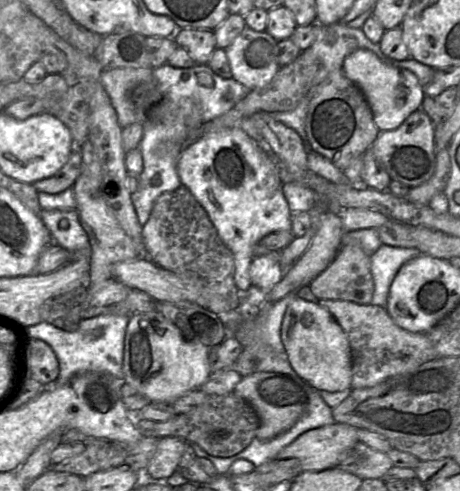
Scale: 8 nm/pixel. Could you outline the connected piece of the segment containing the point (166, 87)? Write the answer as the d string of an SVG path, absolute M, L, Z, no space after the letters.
M164 63L153 69L153 75L164 96L183 96L199 100L205 122L231 111L251 91L234 78L224 79L218 76L208 64L196 64L190 68L176 68Z

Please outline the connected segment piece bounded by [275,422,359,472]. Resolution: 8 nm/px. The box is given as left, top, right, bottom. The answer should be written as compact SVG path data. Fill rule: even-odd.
M334 422L333 424L310 430L284 447L275 459L296 458L301 463L302 472L322 471L336 467L344 456L344 453L359 440L357 430L358 428L352 425L340 422Z

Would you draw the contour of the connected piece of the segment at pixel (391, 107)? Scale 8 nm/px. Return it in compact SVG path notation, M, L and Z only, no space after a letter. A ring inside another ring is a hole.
M357 49L350 53L342 66L344 75L364 94L380 132L394 130L414 111L421 107L424 87L417 76L408 69L388 65L370 50Z

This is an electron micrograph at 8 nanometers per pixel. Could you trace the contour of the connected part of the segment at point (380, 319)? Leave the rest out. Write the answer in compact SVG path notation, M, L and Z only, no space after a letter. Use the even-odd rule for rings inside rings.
M319 299L317 302L321 306L325 307L337 320L337 322L340 324L340 326L343 328L345 331L350 348L352 351L352 380L351 380L351 389L360 389L360 388L367 388L367 387L372 387L381 381L393 377L393 376L398 376L398 375L403 375L407 374L409 372L414 371L417 369L420 365L429 362L431 360L434 360L438 358L434 348L432 347L429 338L427 337L426 333L414 333L410 332L408 330L405 330L401 327L399 327L391 318L391 316L388 314L386 309L384 307L378 306L378 305L373 305L373 304L358 304L352 301L346 301L346 300L333 300L333 299Z

